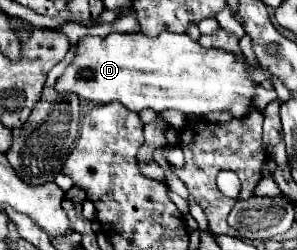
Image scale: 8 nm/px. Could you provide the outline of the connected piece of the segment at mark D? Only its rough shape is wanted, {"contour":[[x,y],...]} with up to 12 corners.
{"contour":[[187,34],[83,36],[55,82],[95,104],[253,108],[245,60]]}

